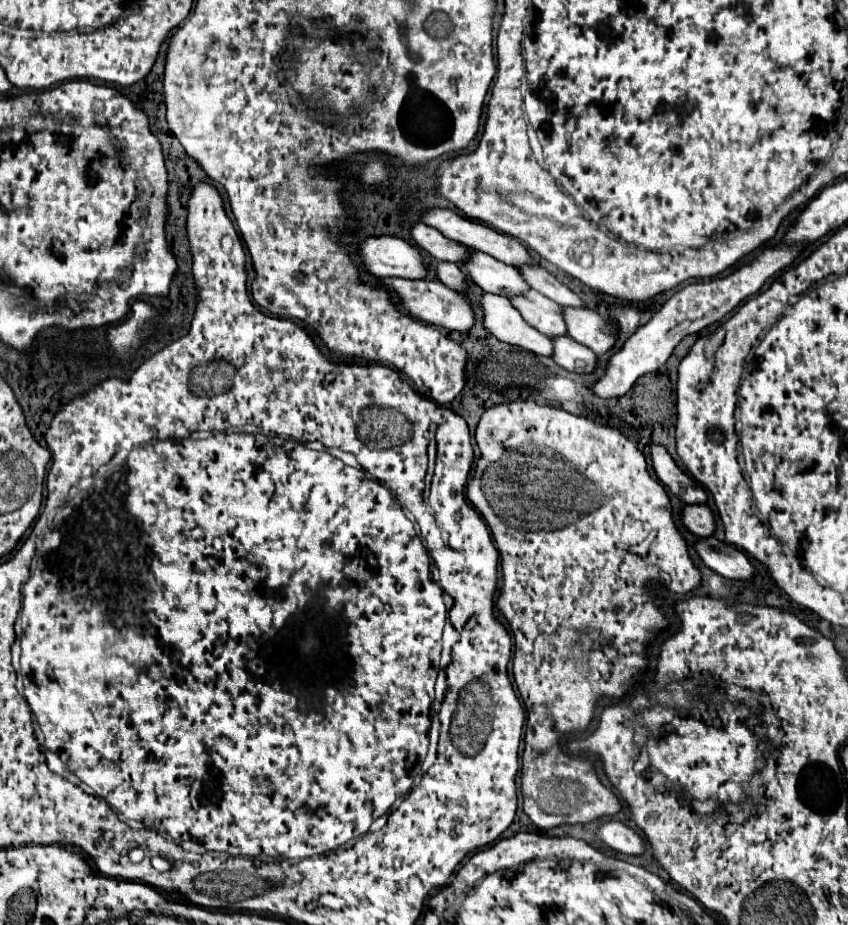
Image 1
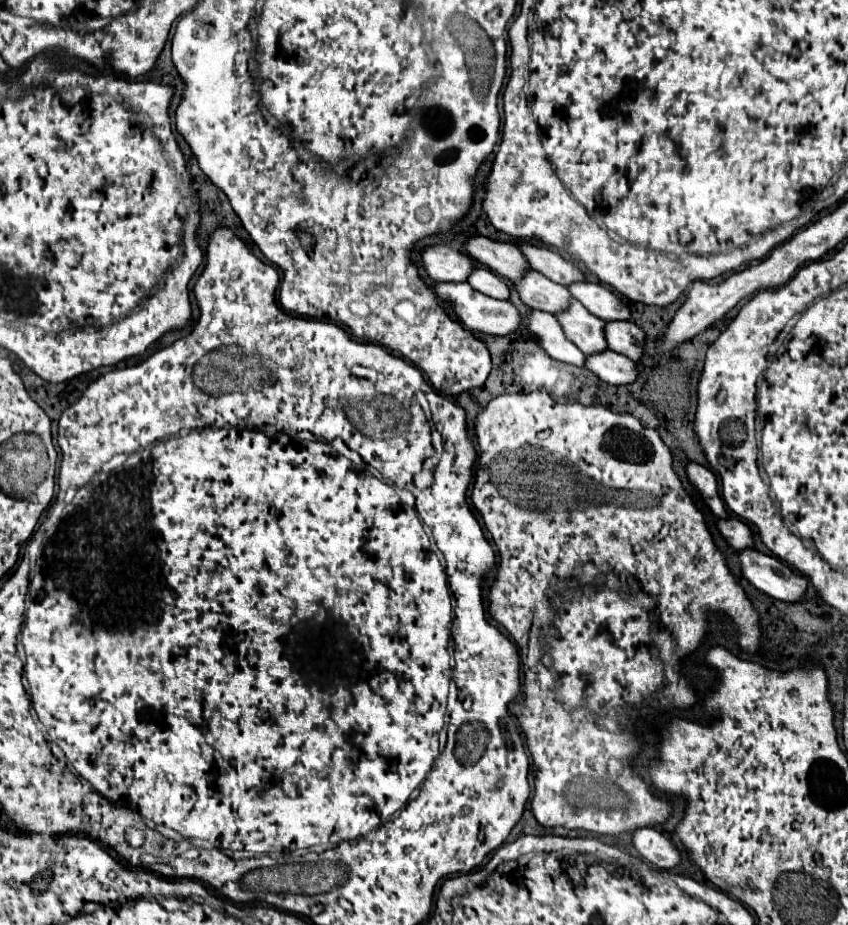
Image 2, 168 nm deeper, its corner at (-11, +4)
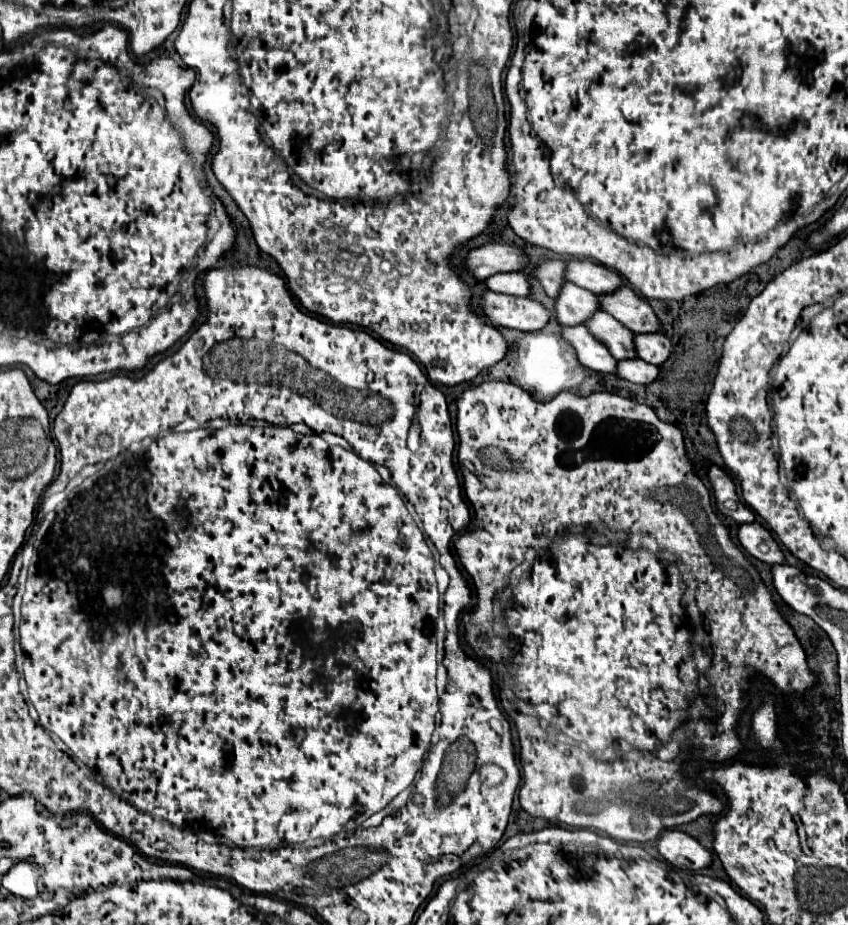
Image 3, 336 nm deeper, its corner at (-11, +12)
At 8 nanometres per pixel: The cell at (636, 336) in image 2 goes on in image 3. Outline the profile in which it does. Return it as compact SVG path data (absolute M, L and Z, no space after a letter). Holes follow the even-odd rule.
M651 332L651 334L633 334L633 344L635 344L635 352L641 360L649 362L649 364L663 364L669 354L671 354L671 342L667 336L663 336L661 332Z

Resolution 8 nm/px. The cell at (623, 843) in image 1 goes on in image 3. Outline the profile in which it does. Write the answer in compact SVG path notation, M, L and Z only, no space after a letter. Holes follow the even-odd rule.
M663 830L657 838L657 852L681 870L701 870L711 864L709 850L679 830Z

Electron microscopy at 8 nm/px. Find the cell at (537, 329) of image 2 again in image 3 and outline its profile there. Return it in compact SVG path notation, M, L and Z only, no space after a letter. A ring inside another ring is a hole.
M561 326L561 336L575 348L583 366L595 372L615 372L617 360L609 354L609 350L605 350L605 346L599 346L601 342L597 342L589 330L585 330L585 326Z

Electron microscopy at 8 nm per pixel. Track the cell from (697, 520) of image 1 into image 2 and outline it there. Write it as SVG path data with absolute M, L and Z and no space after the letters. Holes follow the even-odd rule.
M729 518L729 520L719 520L717 528L721 530L723 538L735 548L735 550L747 550L753 548L753 534L751 528L741 522L739 518Z

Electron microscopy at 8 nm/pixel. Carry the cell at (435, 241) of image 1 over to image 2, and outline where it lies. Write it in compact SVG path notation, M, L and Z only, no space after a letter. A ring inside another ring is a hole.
M475 236L467 240L467 254L495 270L499 276L505 280L521 278L521 270L529 270L529 262L525 256L521 256L519 248L515 244L503 244L503 242L493 242L483 236Z

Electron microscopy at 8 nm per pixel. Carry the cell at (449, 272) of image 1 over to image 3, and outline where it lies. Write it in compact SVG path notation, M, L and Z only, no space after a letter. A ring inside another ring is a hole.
M497 272L485 278L485 284L493 292L511 294L511 296L529 296L529 288L531 288L523 272Z

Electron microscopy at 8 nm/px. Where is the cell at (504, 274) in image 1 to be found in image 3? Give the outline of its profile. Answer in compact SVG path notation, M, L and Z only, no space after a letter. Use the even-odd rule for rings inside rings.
M565 282L555 298L555 318L561 324L583 324L593 310L599 310L597 296L585 288Z

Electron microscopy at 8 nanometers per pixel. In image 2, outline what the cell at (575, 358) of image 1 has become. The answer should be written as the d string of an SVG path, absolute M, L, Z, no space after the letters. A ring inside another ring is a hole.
M613 350L587 356L585 368L613 386L627 386L637 380L637 364Z

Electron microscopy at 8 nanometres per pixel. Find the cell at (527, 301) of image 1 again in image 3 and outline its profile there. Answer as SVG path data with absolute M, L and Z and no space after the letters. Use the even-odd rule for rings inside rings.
M603 310L593 312L593 316L585 322L587 330L613 354L613 358L635 358L633 354L633 332L625 330L621 322L611 318L611 314L605 314Z

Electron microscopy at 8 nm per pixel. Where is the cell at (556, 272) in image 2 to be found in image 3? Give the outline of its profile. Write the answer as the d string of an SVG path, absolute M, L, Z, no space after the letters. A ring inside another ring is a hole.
M567 260L565 278L593 294L605 294L617 290L623 284L621 276L605 266L587 266L587 260Z

